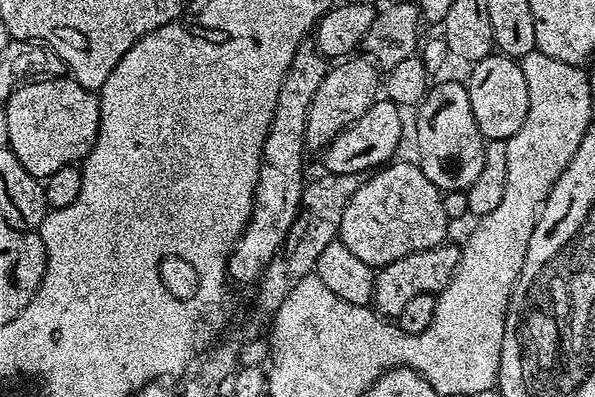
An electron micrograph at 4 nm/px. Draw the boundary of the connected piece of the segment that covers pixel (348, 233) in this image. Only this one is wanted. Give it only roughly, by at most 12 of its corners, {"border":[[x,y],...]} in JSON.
{"border":[[417,162],[356,189],[338,239],[375,269],[443,246],[448,220]]}

